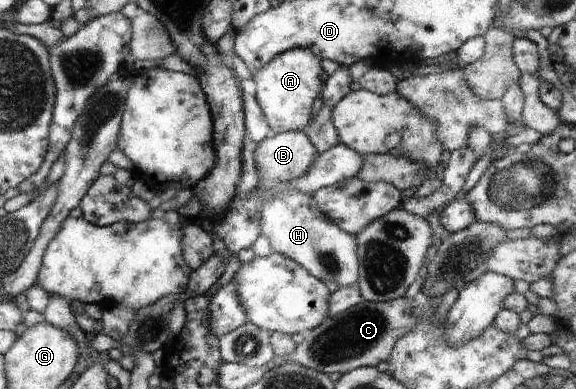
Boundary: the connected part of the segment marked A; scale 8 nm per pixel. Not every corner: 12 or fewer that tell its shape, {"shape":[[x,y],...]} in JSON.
{"shape":[[309,48],[275,56],[253,73],[273,134],[300,131],[323,90]]}

